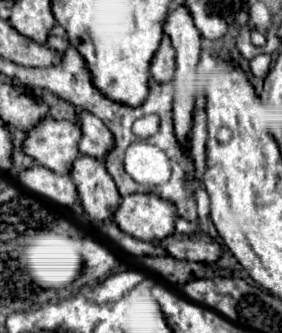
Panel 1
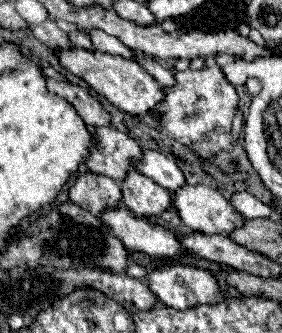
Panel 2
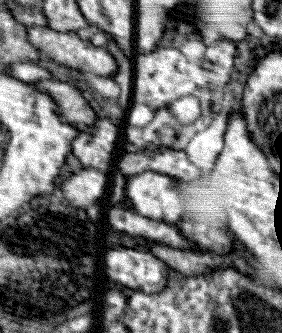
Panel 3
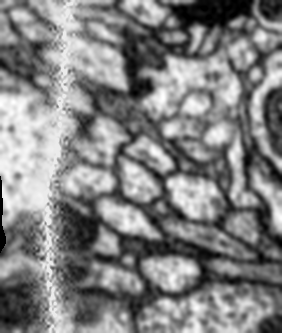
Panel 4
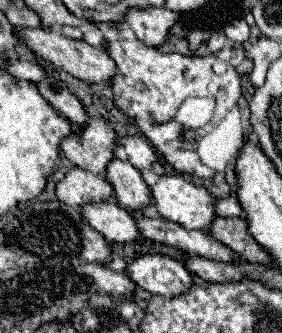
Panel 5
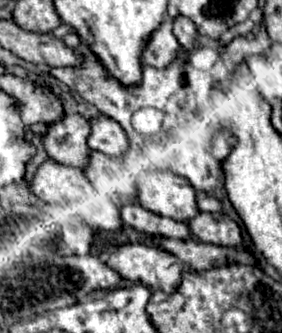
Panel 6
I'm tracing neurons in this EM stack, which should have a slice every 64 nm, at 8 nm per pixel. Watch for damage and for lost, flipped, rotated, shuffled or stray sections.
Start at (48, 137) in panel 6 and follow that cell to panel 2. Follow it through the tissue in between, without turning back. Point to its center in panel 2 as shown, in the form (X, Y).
(114, 154)

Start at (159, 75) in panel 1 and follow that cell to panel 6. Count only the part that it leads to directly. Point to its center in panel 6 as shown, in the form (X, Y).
(162, 48)

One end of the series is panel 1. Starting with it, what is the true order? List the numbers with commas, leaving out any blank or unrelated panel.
1, 6, 3, 5, 4, 2

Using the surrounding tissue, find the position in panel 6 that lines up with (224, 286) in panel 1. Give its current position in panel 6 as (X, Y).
(235, 270)

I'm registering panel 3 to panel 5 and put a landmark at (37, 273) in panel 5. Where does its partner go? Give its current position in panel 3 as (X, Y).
(59, 277)

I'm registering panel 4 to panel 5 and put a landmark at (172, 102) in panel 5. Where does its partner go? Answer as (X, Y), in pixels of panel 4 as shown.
(173, 94)

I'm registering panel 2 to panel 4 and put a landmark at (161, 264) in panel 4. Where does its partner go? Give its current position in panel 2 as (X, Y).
(160, 272)

